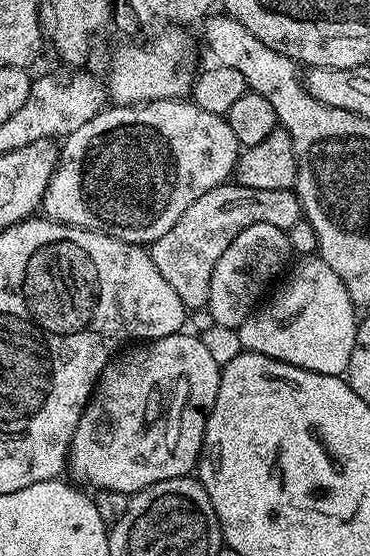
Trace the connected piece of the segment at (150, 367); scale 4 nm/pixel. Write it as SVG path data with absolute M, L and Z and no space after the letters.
M187 331L165 335L155 341L124 348L122 352L111 358L111 362L103 368L98 381L95 383L95 392L91 394L91 400L88 401L85 411L81 415L81 423L77 425L77 431L73 433L69 454L69 473L75 477L80 477L83 481L88 481L91 487L95 489L121 491L128 495L140 493L145 487L149 487L153 483L161 483L165 479L177 479L194 474L199 464L199 452L203 449L203 436L205 435L207 420L217 399L220 372L221 361L215 358L214 351L201 338L190 337Z

